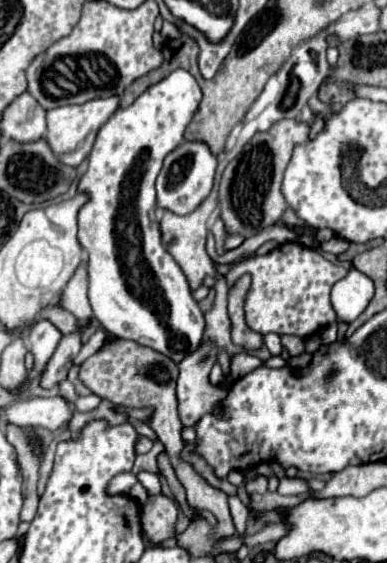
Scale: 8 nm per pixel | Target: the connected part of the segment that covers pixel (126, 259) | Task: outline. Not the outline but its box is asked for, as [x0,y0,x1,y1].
[77,70,205,362]

